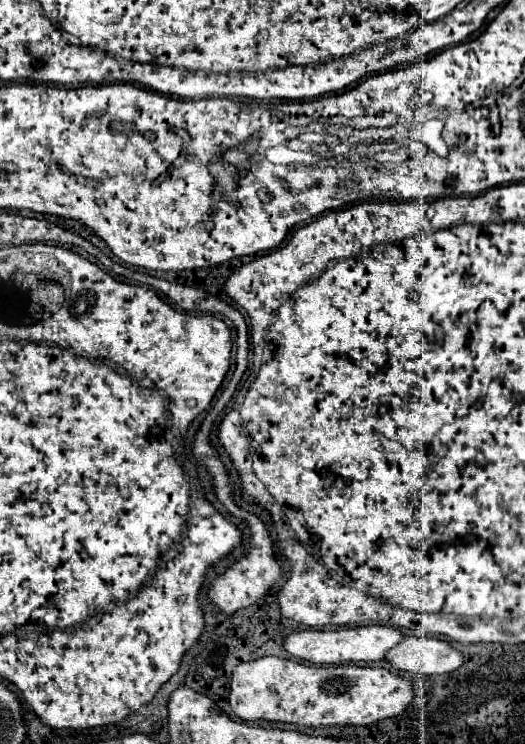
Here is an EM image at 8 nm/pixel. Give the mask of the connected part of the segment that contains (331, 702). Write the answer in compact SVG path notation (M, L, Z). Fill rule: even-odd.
M260 657L240 663L230 681L228 703L242 721L294 723L302 727L370 725L400 715L414 701L410 681L388 669L338 665L318 667L280 657Z

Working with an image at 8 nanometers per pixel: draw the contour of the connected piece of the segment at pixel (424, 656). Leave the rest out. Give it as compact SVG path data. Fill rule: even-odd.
M410 635L386 653L386 661L400 671L420 675L442 675L456 671L464 663L464 657L446 641Z

